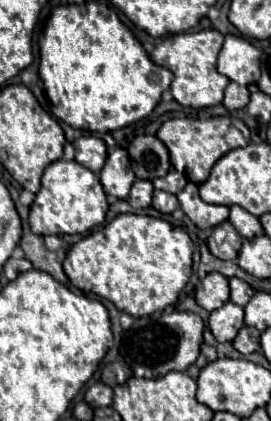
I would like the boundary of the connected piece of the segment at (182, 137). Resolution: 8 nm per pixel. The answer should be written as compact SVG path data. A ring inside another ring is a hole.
M212 117L212 119L170 119L158 129L158 137L167 146L171 165L186 175L192 183L204 183L210 175L212 165L232 149L246 147L250 143L250 129L244 121L234 117Z

